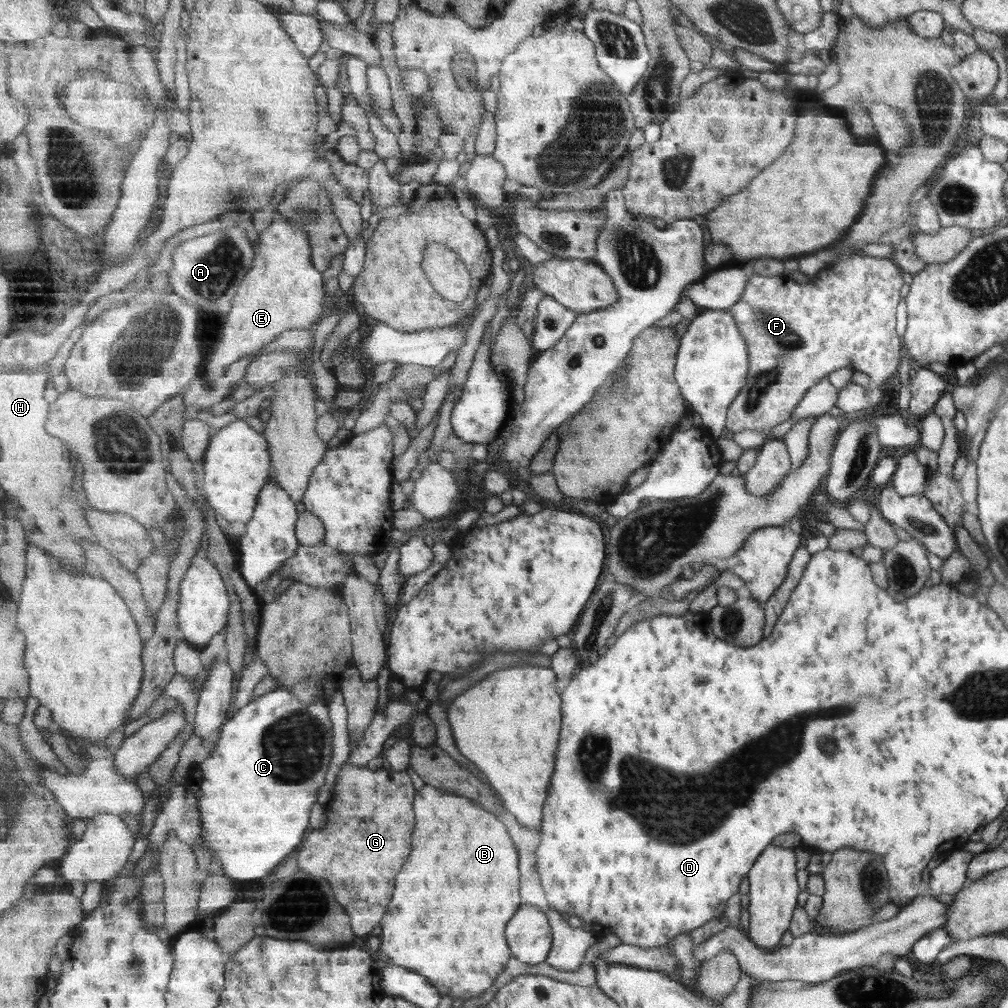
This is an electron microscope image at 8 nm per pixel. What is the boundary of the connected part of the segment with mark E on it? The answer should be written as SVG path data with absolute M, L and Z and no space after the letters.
M275 213L270 225L256 238L259 241L258 249L254 258L254 267L248 275L240 282L238 293L231 300L231 312L224 314L221 318L219 328L223 331L217 334L217 344L211 344L211 360L204 365L204 378L208 381L218 380L224 377L229 366L234 362L259 352L269 342L275 342L281 334L287 330L314 329L315 325L324 317L324 303L327 291L323 283L323 274L314 265L312 259L313 250L307 231L301 231L293 227L288 218L282 214Z

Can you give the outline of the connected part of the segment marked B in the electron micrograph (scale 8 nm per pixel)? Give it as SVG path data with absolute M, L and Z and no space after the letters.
M426 784L417 790L414 800L414 811L416 814L416 827L414 830L414 841L409 860L403 866L403 872L399 872L397 878L397 890L391 900L390 907L381 922L382 934L379 937L382 945L379 953L386 954L390 964L406 967L417 974L430 980L442 996L458 998L462 1001L479 998L485 994L496 982L499 975L506 970L506 964L512 959L512 952L505 938L505 928L515 917L522 906L522 895L520 894L520 854L514 838L510 835L506 823L499 815L485 810L478 803L463 795L455 795L449 791L439 790L438 787Z

